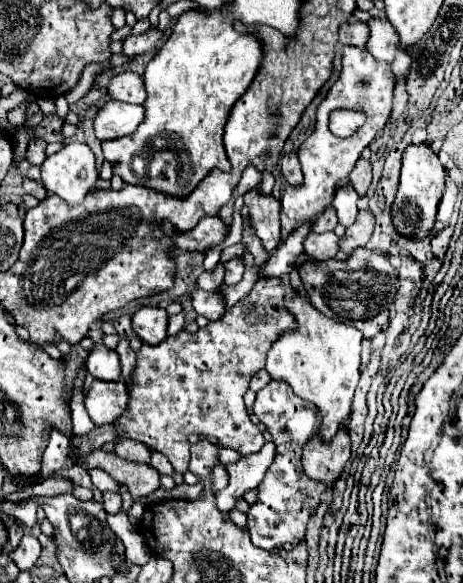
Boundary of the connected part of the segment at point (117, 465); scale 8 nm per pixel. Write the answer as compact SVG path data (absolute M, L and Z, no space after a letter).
M92 452L82 458L84 468L102 468L106 470L114 480L126 484L132 498L154 494L160 488L160 474L150 464L140 464L132 460L124 460L116 454L106 452Z

